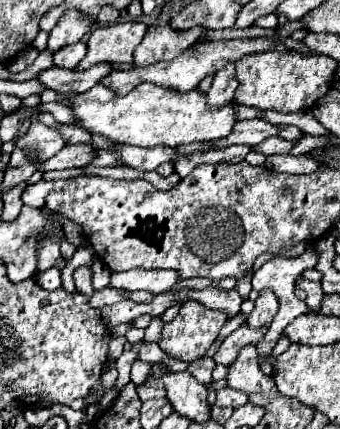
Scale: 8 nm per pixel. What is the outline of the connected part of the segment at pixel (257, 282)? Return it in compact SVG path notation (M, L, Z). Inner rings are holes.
M308 246L308 250L306 250L304 254L300 254L300 256L296 256L296 258L280 258L280 256L278 256L278 258L272 258L272 260L268 260L266 264L262 264L262 268L260 268L258 272L254 272L251 282L252 288L258 292L270 288L270 290L276 294L278 302L280 302L280 310L278 310L278 314L274 316L274 322L270 324L270 328L268 328L266 336L262 338L262 342L256 344L258 360L260 360L260 362L272 362L272 350L274 350L278 338L282 336L284 328L286 328L286 326L288 326L296 316L308 312L306 302L302 302L302 300L298 300L298 298L294 296L294 286L296 286L296 278L298 278L304 270L314 268L316 262L318 262L316 250L314 250L314 246Z

